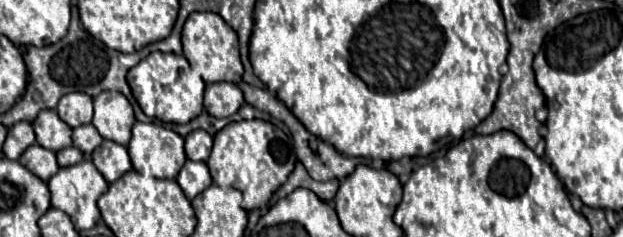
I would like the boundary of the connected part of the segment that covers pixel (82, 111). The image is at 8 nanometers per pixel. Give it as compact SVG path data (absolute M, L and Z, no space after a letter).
M68 93L60 99L56 113L70 127L78 127L92 121L92 97L86 93Z

